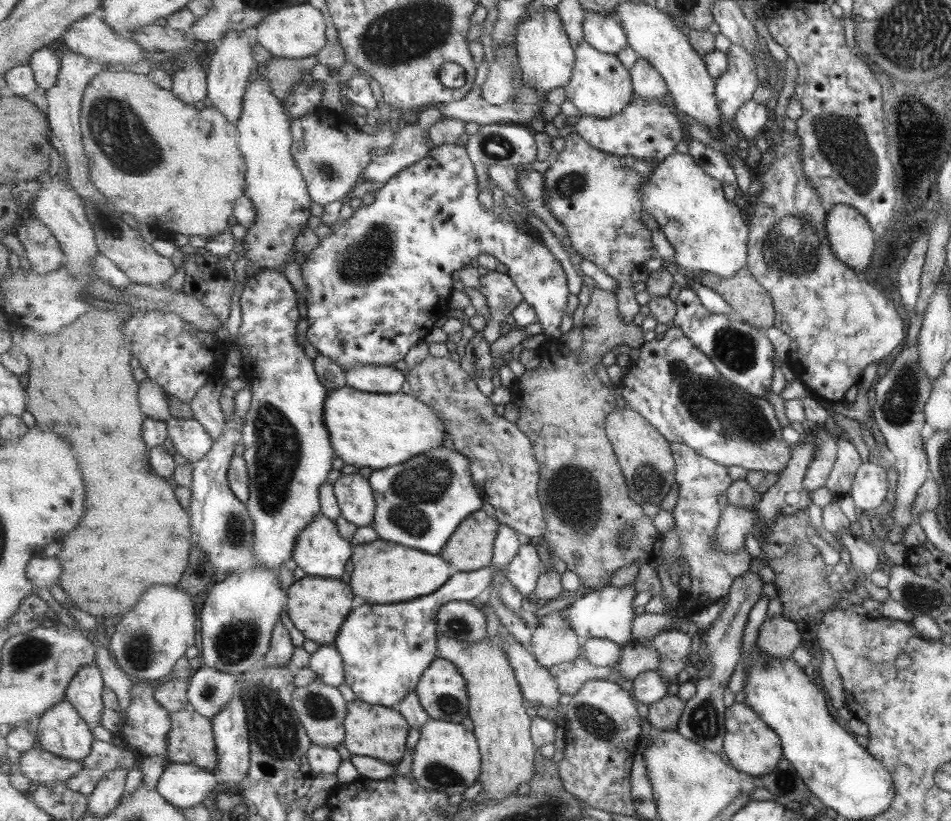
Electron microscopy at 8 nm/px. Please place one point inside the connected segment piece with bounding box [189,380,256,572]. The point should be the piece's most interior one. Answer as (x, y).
(224, 528)

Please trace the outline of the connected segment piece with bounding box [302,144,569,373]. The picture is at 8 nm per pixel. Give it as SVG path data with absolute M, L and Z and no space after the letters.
M462 144L434 146L427 158L412 164L409 168L404 168L397 176L389 180L387 184L381 186L375 194L373 203L364 207L355 206L354 213L349 219L340 219L331 226L331 233L319 241L319 245L311 251L302 267L302 277L307 281L310 292L307 298L307 321L309 328L306 338L315 347L317 352L327 358L331 358L333 362L336 362L345 370L345 373L362 364L367 366L394 366L399 360L404 361L405 356L409 354L411 348L425 340L425 337L433 332L437 320L445 317L448 309L451 308L449 300L451 300L451 294L453 294L455 289L453 272L469 266L473 258L479 258L479 256L483 256L484 254L496 256L499 262L507 268L508 275L512 276L512 279L524 294L524 300L532 304L532 308L535 309L544 334L549 339L557 340L557 338L561 338L561 330L559 328L561 328L561 322L563 322L563 316L565 316L565 308L567 308L567 302L569 302L569 282L567 282L567 274L565 274L561 262L553 256L547 246L543 245L543 242L537 243L537 241L529 239L525 233L517 229L515 222L513 222L505 211L506 206L503 206L501 209L493 208L489 211L485 210L483 204L479 202L480 184L476 165L473 164L472 157L469 156L467 148Z

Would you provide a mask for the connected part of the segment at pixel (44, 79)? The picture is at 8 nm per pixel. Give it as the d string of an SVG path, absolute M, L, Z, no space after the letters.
M60 41L48 44L45 48L33 54L29 64L33 67L34 75L39 87L48 91L58 81L60 73Z

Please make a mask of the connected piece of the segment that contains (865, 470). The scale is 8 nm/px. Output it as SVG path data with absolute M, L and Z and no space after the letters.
M871 463L860 464L853 475L847 494L852 498L856 510L875 509L887 492L886 471Z

